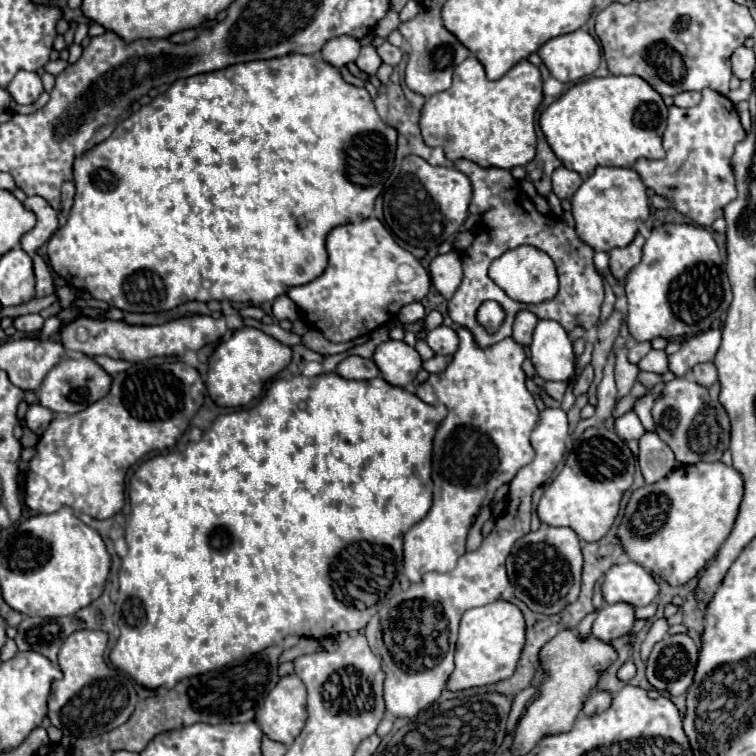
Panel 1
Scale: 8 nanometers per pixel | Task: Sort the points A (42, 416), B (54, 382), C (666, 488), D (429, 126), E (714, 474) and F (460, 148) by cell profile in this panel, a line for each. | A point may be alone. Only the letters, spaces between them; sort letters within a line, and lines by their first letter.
A
B
C E
D F

